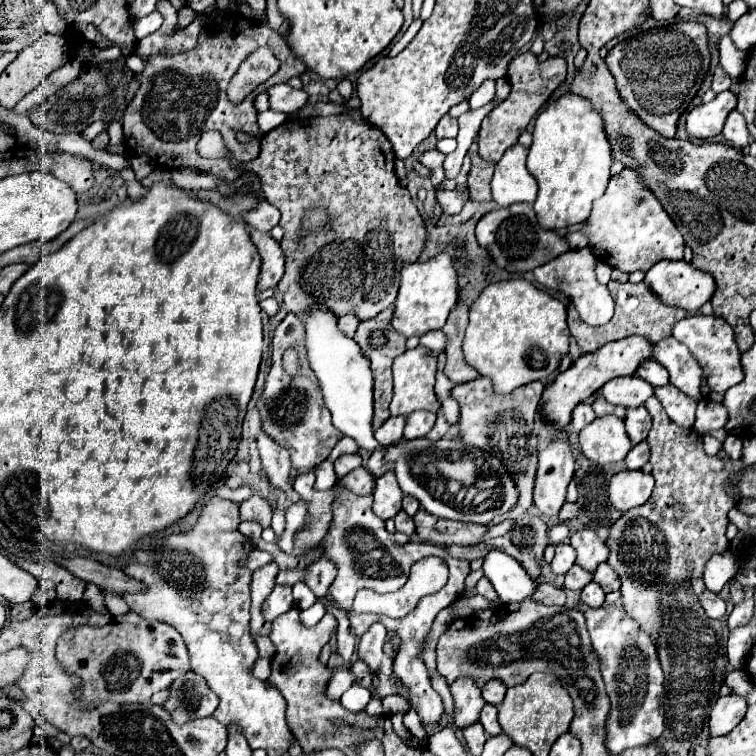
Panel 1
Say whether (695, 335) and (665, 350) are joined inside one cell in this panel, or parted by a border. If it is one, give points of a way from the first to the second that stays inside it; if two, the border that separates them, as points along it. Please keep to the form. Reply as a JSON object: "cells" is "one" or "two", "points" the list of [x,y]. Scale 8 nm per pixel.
{"cells":"two","points":[[671,336],[674,336],[680,343],[687,345],[688,349],[695,355],[698,363],[702,366],[702,397]]}

